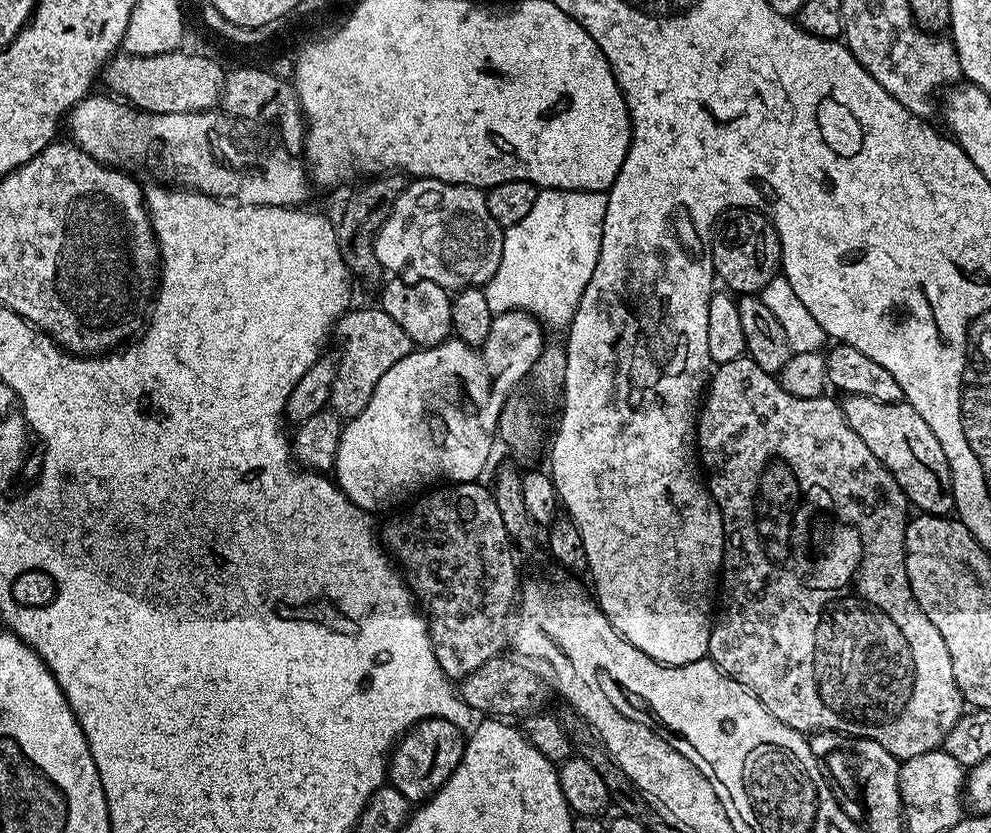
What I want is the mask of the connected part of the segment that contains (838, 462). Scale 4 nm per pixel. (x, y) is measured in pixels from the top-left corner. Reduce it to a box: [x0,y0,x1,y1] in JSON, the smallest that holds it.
[696,354,966,762]

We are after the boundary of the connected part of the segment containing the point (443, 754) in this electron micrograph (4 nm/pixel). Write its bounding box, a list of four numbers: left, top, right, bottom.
[387,718,465,802]

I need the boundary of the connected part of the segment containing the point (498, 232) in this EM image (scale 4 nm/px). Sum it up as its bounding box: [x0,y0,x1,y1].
[374,178,504,290]

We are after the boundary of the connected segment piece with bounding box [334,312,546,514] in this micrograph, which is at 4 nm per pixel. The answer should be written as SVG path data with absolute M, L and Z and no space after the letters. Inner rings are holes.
M502 312L493 315L490 334L486 338L486 342L478 348L471 348L466 342L449 338L443 340L441 344L434 345L433 348L420 348L412 351L409 356L402 358L402 362L394 362L394 366L390 366L390 370L386 370L386 374L382 374L382 378L378 378L378 386L374 386L374 394L370 394L370 402L366 402L366 410L362 410L362 414L351 417L343 425L340 433L334 479L346 494L346 498L350 498L350 502L354 502L354 506L363 508L366 512L379 514L383 508L388 508L391 504L400 504L407 496L413 495L412 497L415 497L421 490L427 489L429 486L439 485L441 482L470 484L479 481L481 479L480 475L484 472L484 467L488 464L488 459L492 456L492 439L497 439L499 418L509 403L510 398L508 398L508 395L511 394L516 383L523 376L527 377L535 368L538 358L546 347L544 335L546 335L544 325L536 317L531 316L530 313Z

